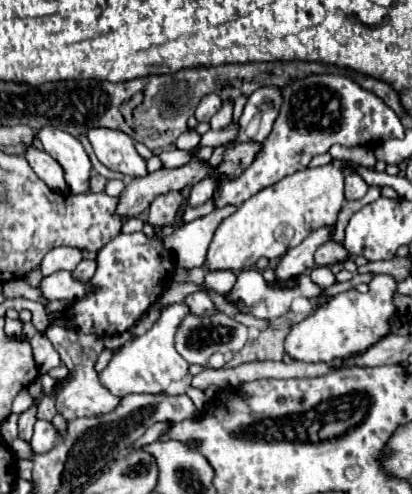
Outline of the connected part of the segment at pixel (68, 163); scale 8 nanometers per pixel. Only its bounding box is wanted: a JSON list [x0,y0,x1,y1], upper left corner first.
[36,127,92,193]

